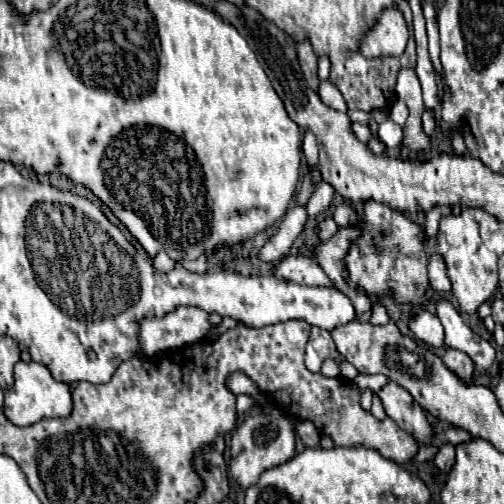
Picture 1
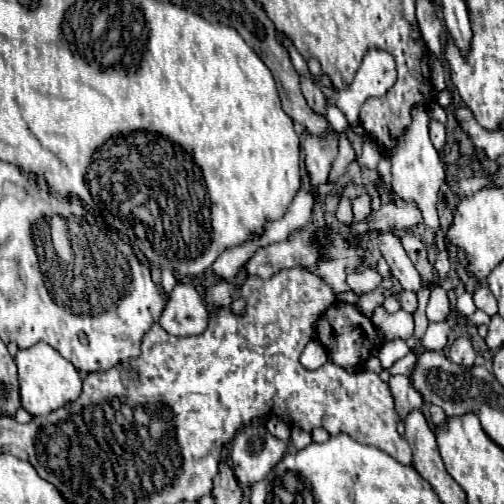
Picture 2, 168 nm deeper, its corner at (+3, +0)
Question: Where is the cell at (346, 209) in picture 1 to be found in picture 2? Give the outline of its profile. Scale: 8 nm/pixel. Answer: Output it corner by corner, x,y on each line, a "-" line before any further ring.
367,194
353,200
353,214
355,214
355,220
363,220
369,212
371,212
371,198
369,198

